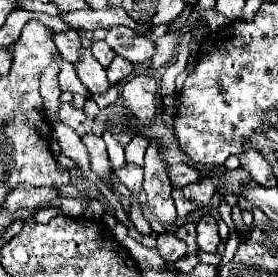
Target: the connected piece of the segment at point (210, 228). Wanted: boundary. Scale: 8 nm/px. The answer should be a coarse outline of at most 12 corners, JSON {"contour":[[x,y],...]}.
{"contour":[[203,217],[197,243],[205,253],[217,253],[221,243],[217,221]]}

